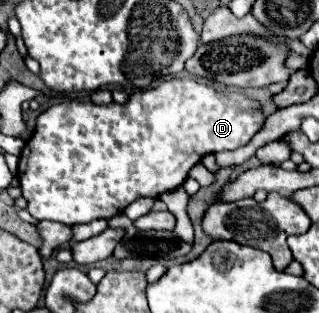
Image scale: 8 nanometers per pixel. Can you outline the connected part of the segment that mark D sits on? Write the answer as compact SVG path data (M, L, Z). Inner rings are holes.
M190 79L162 81L148 91L130 95L128 105L94 105L66 101L52 105L36 117L34 135L26 141L20 163L20 187L28 201L28 211L38 221L58 221L64 225L90 223L94 219L110 219L120 215L126 205L138 197L158 197L184 183L188 169L206 153L238 149L260 131L264 117L260 107L242 93L220 93L208 85Z

